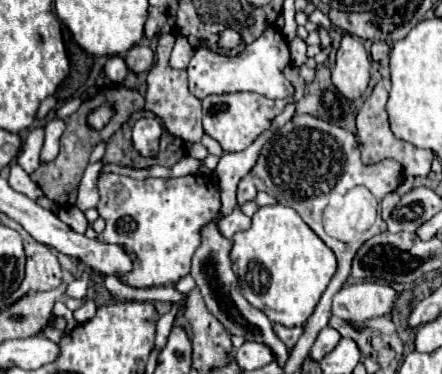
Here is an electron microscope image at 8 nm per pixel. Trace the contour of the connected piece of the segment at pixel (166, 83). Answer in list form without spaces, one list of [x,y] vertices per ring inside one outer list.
[[[163,34],[159,38],[159,46],[155,50],[157,54],[157,62],[155,66],[149,70],[147,74],[147,94],[145,94],[145,110],[153,112],[155,116],[163,118],[165,128],[177,136],[183,138],[185,142],[201,142],[203,136],[203,126],[201,126],[201,100],[195,98],[189,88],[187,88],[187,80],[185,80],[185,70],[173,70],[167,62],[169,62],[169,54],[171,54],[171,44],[175,42],[173,34]]]

